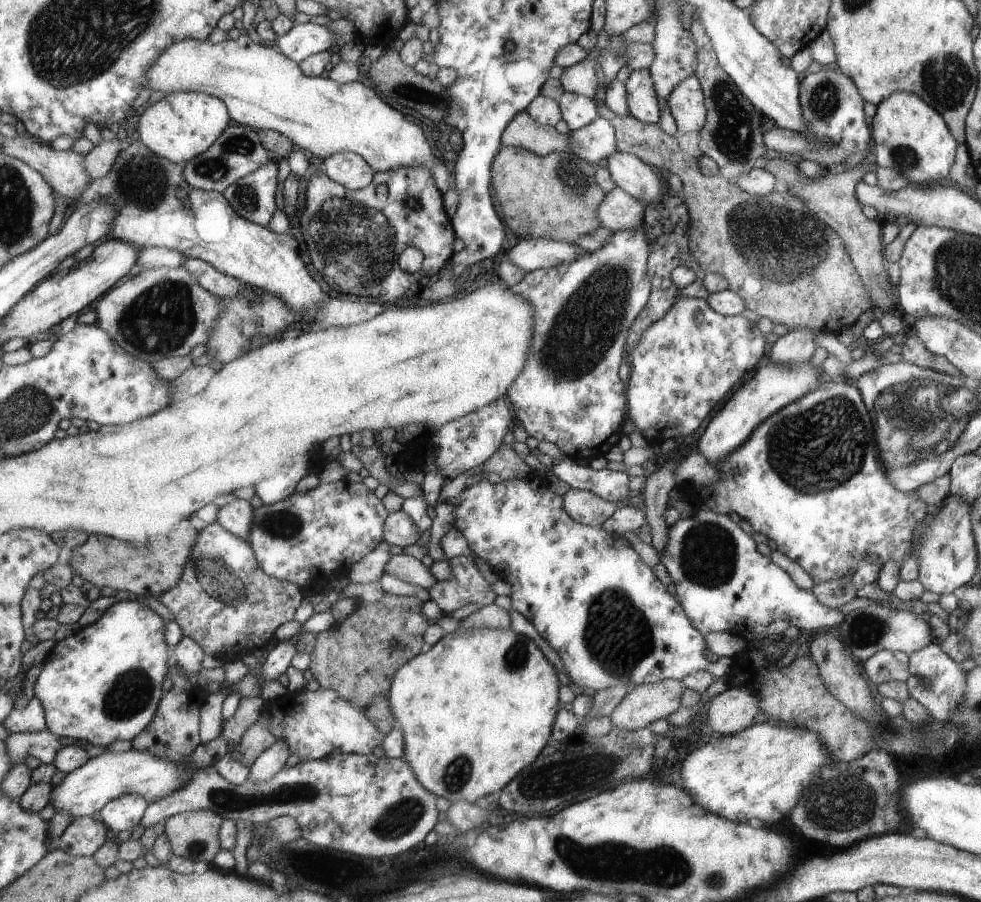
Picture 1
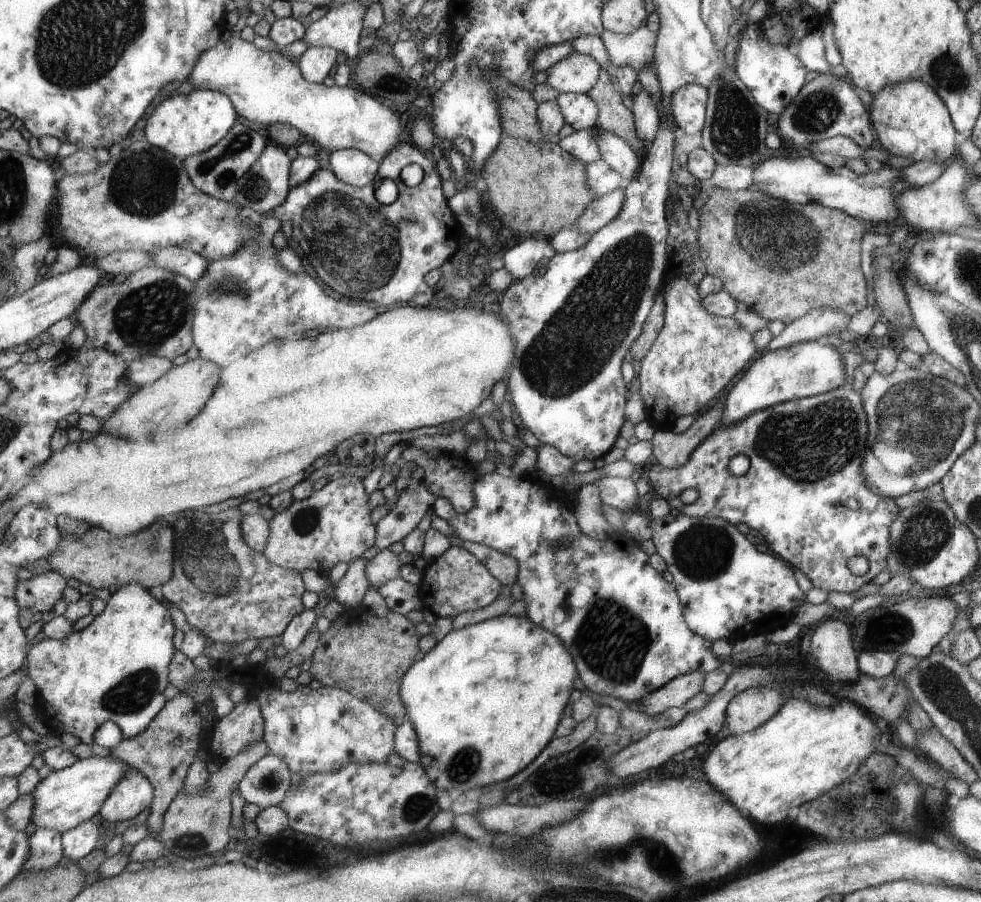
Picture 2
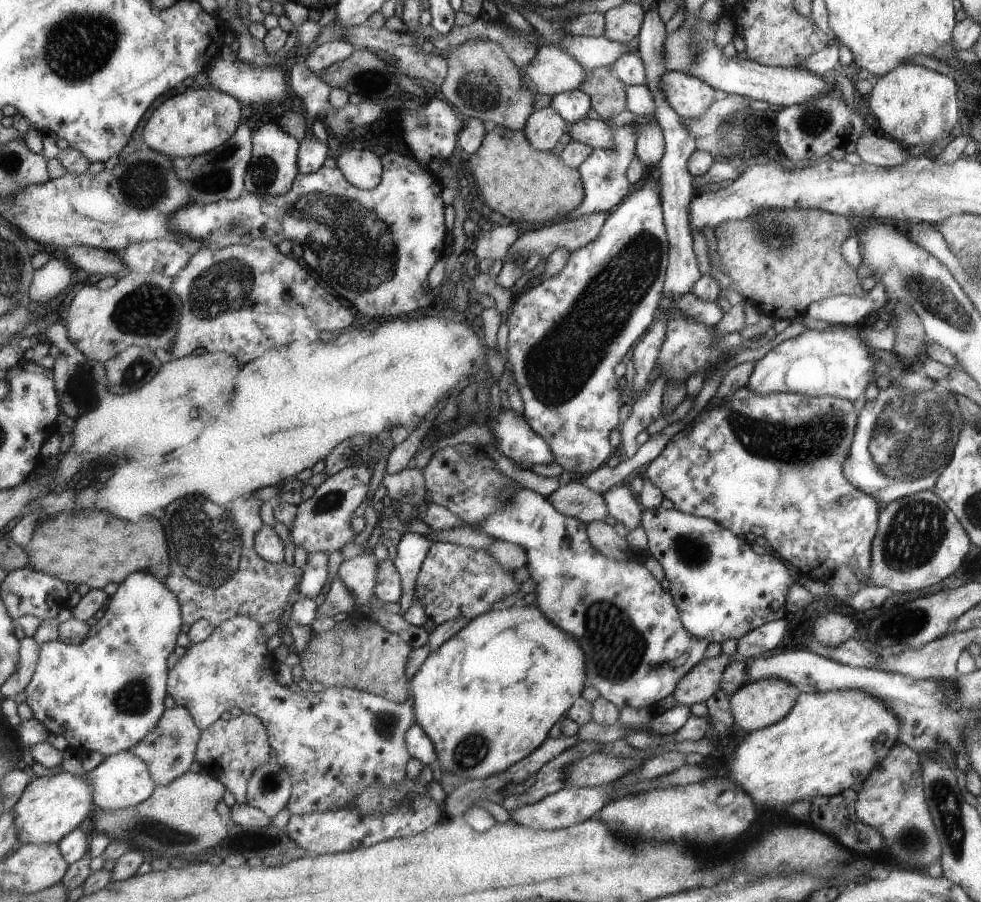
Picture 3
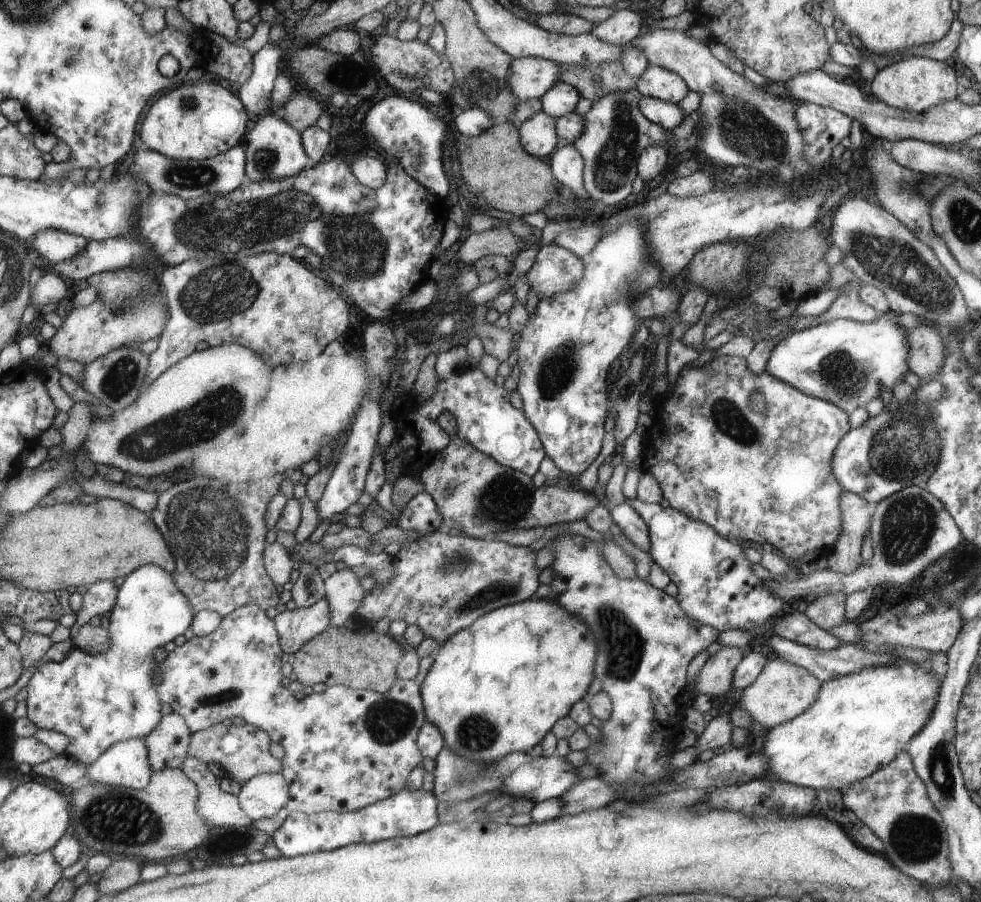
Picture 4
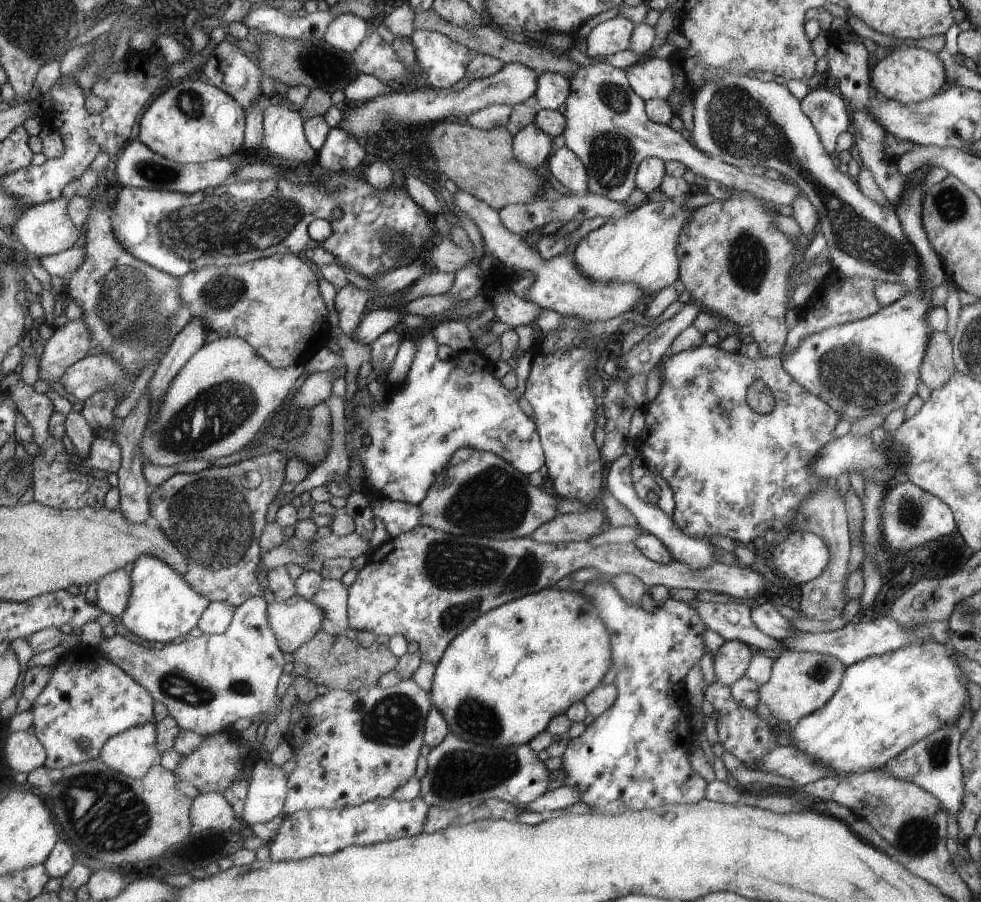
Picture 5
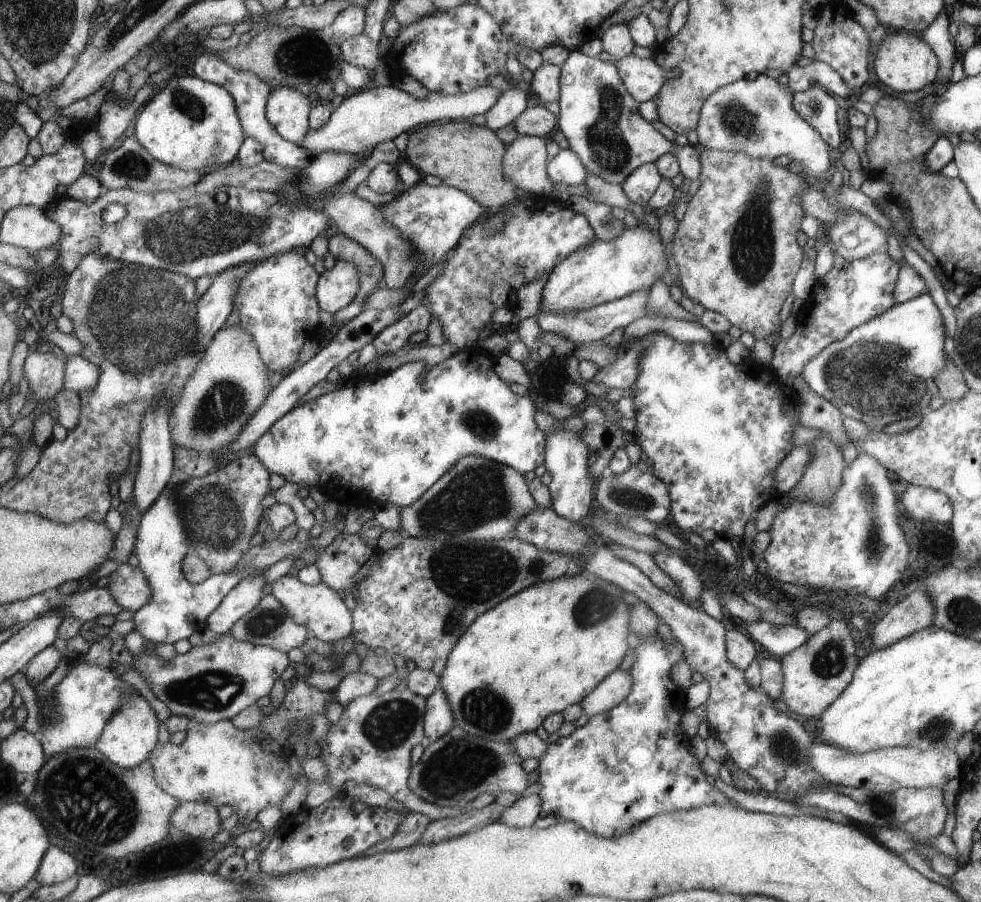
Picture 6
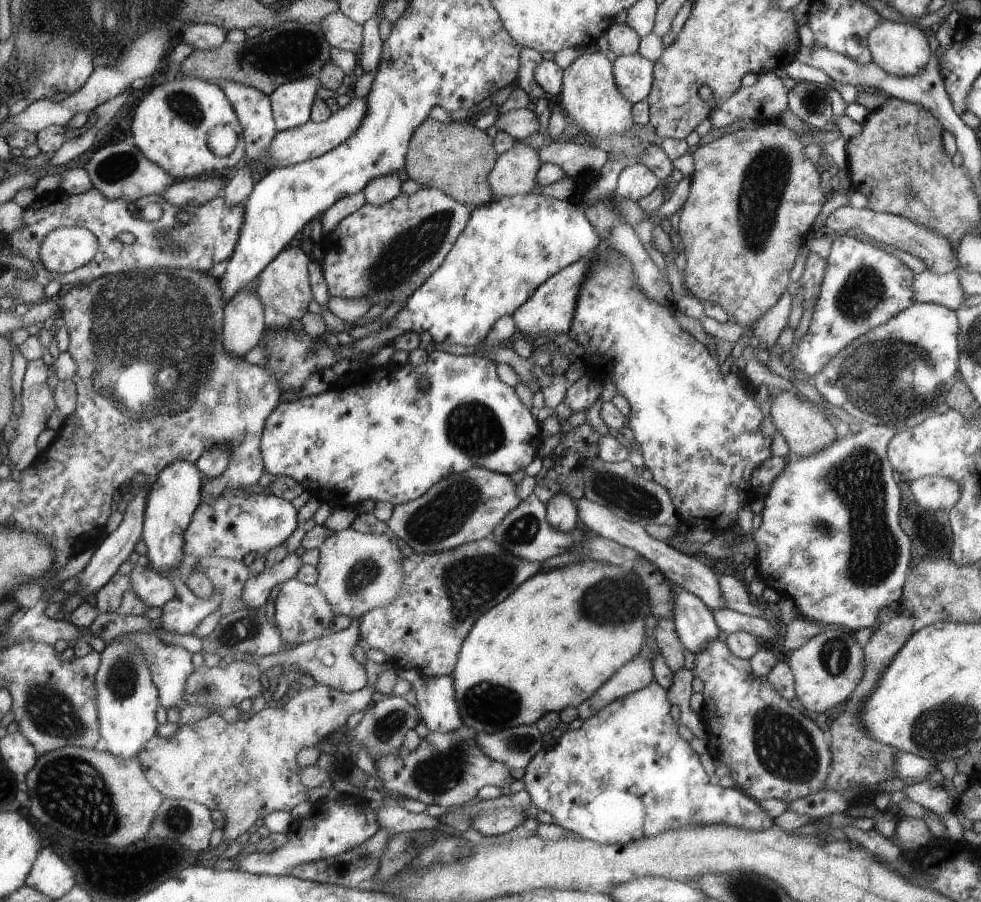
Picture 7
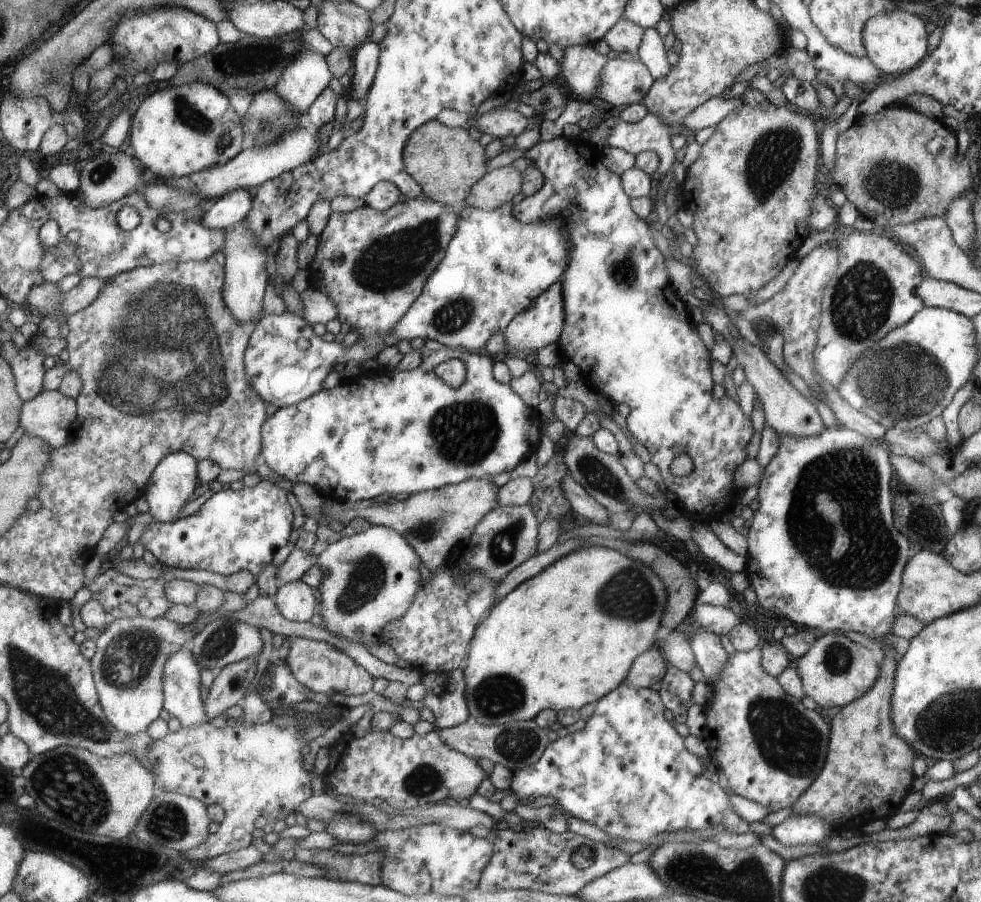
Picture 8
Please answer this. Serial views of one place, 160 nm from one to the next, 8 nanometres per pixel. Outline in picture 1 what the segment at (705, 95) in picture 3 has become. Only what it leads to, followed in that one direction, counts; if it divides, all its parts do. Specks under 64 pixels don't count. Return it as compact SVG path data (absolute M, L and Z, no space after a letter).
M691 75L677 84L668 96L667 104L677 135L697 132L704 125L707 110L696 76Z

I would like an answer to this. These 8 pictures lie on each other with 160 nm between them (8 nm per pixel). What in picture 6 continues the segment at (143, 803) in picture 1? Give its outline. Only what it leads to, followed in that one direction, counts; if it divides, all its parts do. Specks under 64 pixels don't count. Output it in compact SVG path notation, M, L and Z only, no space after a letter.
M135 690L132 694L132 701L124 706L115 717L109 721L104 733L100 736L100 740L95 746L115 764L123 768L136 768L143 761L149 760L151 754L155 752L159 742L159 726L161 726L157 714L153 710L148 700Z

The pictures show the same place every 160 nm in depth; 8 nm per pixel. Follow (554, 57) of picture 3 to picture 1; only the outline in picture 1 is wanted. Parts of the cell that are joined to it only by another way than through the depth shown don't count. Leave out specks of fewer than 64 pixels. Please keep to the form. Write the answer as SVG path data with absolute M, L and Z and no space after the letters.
M590 57L578 60L574 65L562 69L563 72L559 76L564 91L583 95L593 98L598 88L596 73L593 70L594 66Z

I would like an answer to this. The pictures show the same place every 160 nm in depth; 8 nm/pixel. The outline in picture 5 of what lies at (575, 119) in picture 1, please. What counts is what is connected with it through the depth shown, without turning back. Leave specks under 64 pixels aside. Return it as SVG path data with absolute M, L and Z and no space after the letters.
M542 72L536 76L536 89L533 97L539 109L555 109L566 101L570 93L569 81L554 72Z

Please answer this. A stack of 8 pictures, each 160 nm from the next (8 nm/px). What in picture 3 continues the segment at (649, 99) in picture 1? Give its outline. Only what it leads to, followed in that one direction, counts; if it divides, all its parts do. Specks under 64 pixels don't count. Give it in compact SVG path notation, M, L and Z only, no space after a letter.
M640 124L637 135L637 158L643 169L654 169L664 153L661 129L655 124Z

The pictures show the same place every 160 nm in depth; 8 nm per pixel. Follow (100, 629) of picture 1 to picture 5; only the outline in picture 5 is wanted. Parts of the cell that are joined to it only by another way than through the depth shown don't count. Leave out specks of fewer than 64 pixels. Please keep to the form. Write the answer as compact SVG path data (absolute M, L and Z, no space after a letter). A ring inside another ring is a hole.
M142 554L134 563L132 573L132 593L129 606L117 619L128 631L142 639L169 643L169 636L183 636L197 626L201 613L208 608L210 600L196 591L178 575L161 557ZM75 648L61 659L56 665L52 679L48 684L48 687L41 693L41 696L33 703L34 710L34 724L33 730L35 734L40 738L40 741L45 745L48 752L46 763L44 764L50 770L56 771L67 768L71 765L87 762L90 760L99 759L102 755L105 743L114 735L125 732L127 729L131 729L137 725L143 725L147 721L156 722L156 700L153 695L145 688L140 682L137 682L136 678L133 678L128 672L125 672L120 666L117 666L114 662L111 662L109 658L101 652L101 649L97 648Z

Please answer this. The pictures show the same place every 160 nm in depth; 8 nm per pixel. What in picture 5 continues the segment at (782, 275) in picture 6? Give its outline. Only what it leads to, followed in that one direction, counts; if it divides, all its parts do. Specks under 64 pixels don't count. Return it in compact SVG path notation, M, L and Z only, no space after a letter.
M736 190L731 193L730 198L727 199L714 199L713 202L694 208L689 216L689 222L684 226L683 232L679 236L679 242L677 242L677 256L679 258L679 274L678 279L681 280L685 290L685 298L693 302L697 302L704 310L711 312L717 312L719 316L724 316L731 321L736 322L738 325L746 324L750 328L750 334L754 338L754 342L758 344L758 351L761 358L771 357L777 355L784 348L784 342L787 332L787 326L785 326L785 320L783 320L783 314L785 314L785 296L787 296L787 274L789 274L789 268L793 264L793 244L789 242L789 238L785 234L781 233L777 228L773 227L771 223L771 216L777 214L773 210L773 204L764 204L765 201L757 198L755 195L749 194L745 191Z

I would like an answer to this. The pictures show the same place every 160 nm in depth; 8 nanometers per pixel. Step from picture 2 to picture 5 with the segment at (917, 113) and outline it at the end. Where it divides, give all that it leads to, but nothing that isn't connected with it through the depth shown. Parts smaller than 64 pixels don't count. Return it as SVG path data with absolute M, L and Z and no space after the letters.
M901 45L881 60L878 60L871 70L870 86L872 93L883 99L893 99L900 103L918 103L932 97L939 92L940 87L946 81L943 63L935 53L929 50Z

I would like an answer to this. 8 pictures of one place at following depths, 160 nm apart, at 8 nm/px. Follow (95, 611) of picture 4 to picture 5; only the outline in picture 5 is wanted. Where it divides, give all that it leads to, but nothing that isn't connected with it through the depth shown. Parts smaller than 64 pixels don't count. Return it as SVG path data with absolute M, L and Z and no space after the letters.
M124 567L114 570L99 580L94 602L117 620L129 606L132 586L132 573L129 570L125 570Z

